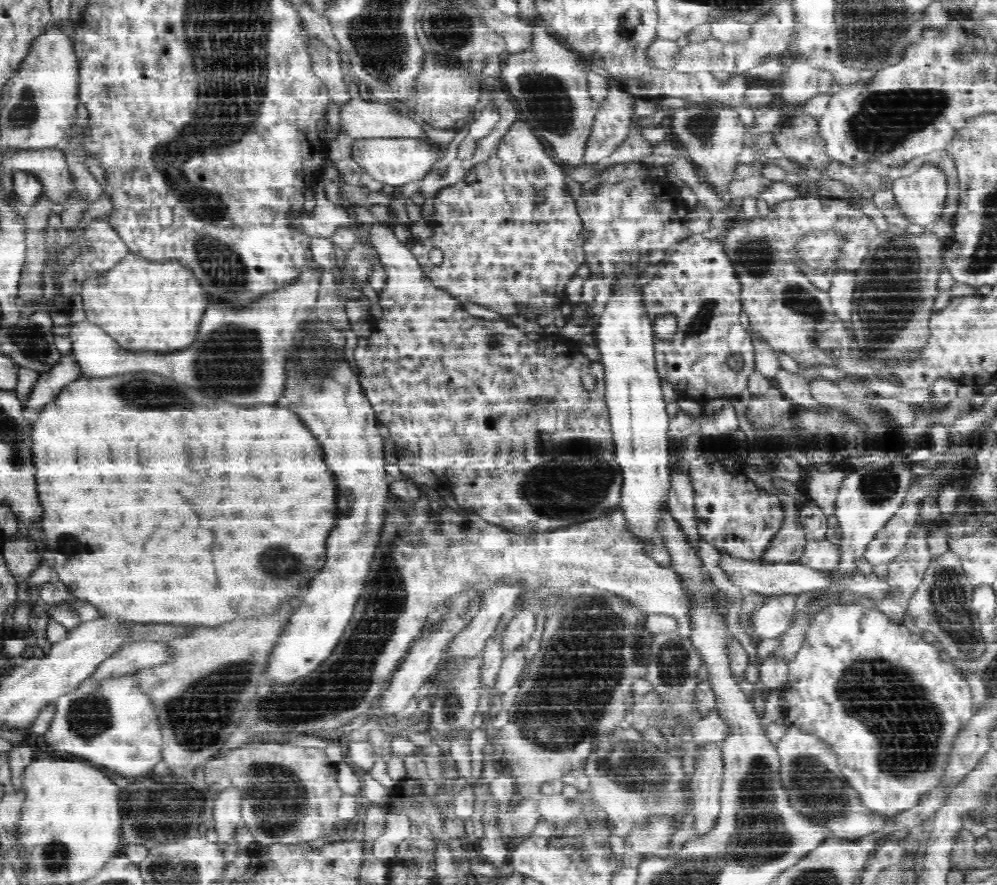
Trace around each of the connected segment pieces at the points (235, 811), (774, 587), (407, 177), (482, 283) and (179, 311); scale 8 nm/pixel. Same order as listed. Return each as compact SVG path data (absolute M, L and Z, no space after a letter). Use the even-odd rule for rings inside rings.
M226 788L217 796L214 805L214 832L216 832L216 846L218 850L226 850L228 844L234 840L234 834L243 822L239 792L235 788Z
M717 549L717 567L724 573L726 579L732 582L732 585L736 586L736 588L742 590L743 593L757 593L766 597L808 593L828 586L828 581L830 581L827 573L812 570L812 568L797 562L770 561L766 559L744 560L720 549Z
M386 137L379 139L358 139L353 142L351 156L370 178L385 184L387 189L395 189L399 184L420 180L444 159L447 145L432 138L424 137Z
M520 118L514 124L512 124L512 127L508 130L508 133L502 140L500 141L499 147L497 148L497 151L495 153L492 153L492 156L489 156L488 160L484 160L484 162L480 162L479 164L476 164L472 171L470 171L462 180L459 180L456 182L456 184L448 185L447 187L441 188L436 194L434 194L435 200L434 200L434 213L432 214L432 220L426 222L430 228L432 228L434 234L430 236L430 238L416 238L412 244L414 244L414 248L410 248L412 251L412 254L414 254L414 258L420 262L420 266L424 268L424 272L426 272L426 268L428 268L428 276L430 278L434 278L434 282L440 286L440 288L446 288L448 292L452 292L460 302L470 302L470 304L480 304L480 306L490 306L490 309L493 309L496 312L502 312L502 314L510 314L510 312L518 313L522 312L523 315L529 316L532 314L528 314L528 312L534 312L536 316L538 314L546 314L546 312L556 312L560 306L562 306L562 302L567 299L566 294L566 286L570 284L570 280L576 276L576 272L584 266L586 259L585 259L585 252L583 251L583 244L585 243L578 237L578 231L581 229L581 226L583 225L582 217L580 217L580 213L578 212L578 207L576 206L576 201L574 201L574 196L570 193L570 190L568 190L568 182L566 182L566 178L568 178L569 168L563 164L561 164L557 158L554 158L554 156L550 156L548 154L548 150L546 150L546 146L540 142L540 138L538 136L534 136L534 132L528 127L528 124L525 124ZM432 250L440 250L442 252L443 260L440 262L440 264L432 264L430 262L430 252Z
M132 254L102 276L83 282L81 296L88 322L102 326L132 354L146 356L166 356L192 346L208 308L208 296L190 270L177 261L154 263Z

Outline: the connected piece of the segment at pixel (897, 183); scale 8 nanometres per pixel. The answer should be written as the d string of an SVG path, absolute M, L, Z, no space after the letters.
M924 162L910 176L893 181L891 190L906 216L920 226L936 222L944 210L948 176L937 162Z

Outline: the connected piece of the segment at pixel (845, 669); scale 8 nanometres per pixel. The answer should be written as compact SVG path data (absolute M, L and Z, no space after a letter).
M858 602L852 604L834 604L821 610L816 616L814 624L808 630L807 642L792 660L787 661L788 682L780 688L782 692L784 714L781 722L787 727L793 727L809 734L817 736L824 741L838 756L839 769L848 778L848 782L858 792L870 808L876 808L880 812L894 814L898 810L912 808L918 804L922 796L934 790L938 784L940 775L946 768L949 754L958 733L969 723L972 715L971 689L964 674L958 673L954 665L950 664L947 657L940 651L940 646L930 644L923 640L920 633L911 632L906 625L896 624L884 612L878 609L870 609Z

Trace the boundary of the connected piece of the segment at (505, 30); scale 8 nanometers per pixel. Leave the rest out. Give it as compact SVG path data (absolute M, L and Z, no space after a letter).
M497 8L480 9L480 13L490 27L502 34L509 53L522 53L534 44L535 24L529 24L518 16L508 16Z

